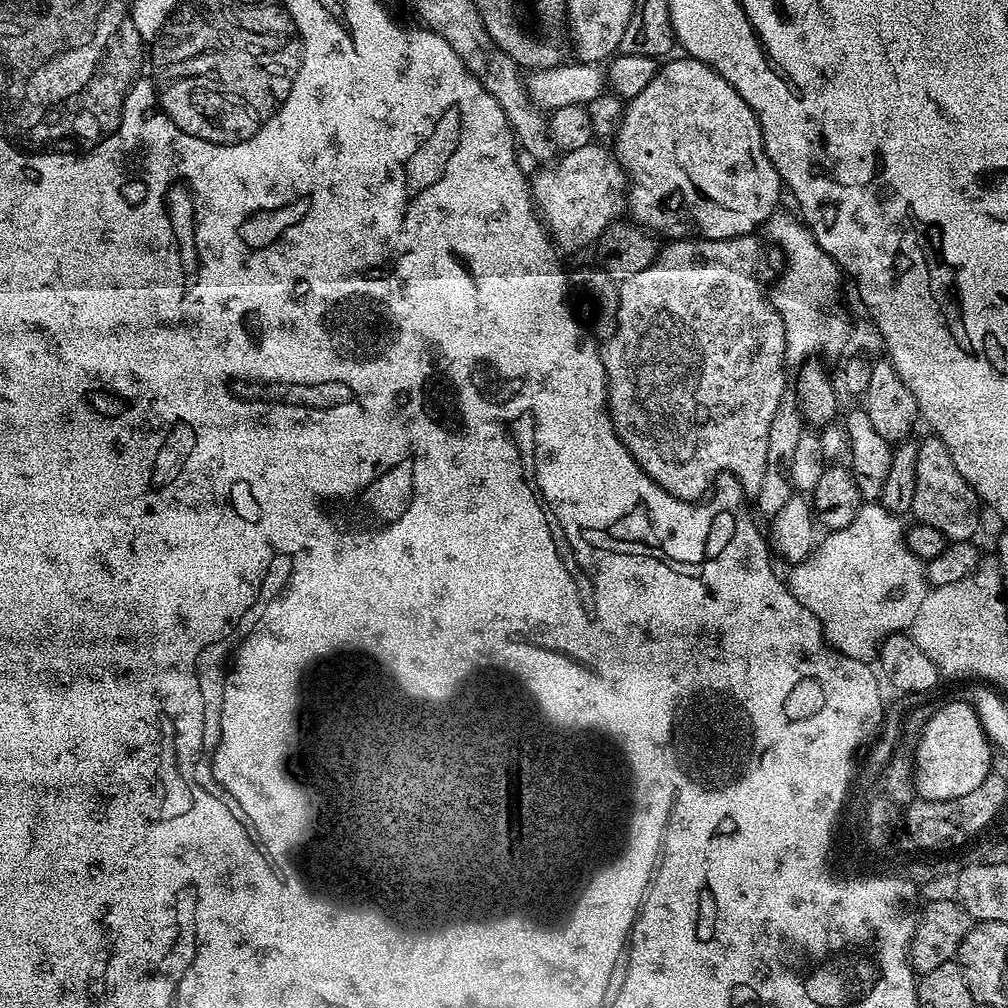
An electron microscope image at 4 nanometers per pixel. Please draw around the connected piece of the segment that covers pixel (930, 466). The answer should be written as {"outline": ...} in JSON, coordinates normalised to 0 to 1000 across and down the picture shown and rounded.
{"outline":[[[925,431],[922,434],[922,437],[912,438],[909,445],[911,482],[907,482],[907,502],[904,511],[909,512],[908,515],[912,519],[927,522],[927,526],[935,526],[935,530],[941,538],[964,536],[972,524],[974,497],[958,478],[958,474],[950,470],[950,462],[946,462],[946,454],[932,433]]]}

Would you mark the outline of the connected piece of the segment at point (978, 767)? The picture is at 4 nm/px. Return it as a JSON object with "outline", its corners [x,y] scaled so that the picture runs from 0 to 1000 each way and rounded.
{"outline":[[[944,694],[928,703],[909,735],[908,785],[918,795],[945,794],[962,788],[980,771],[986,757],[986,742],[973,718],[973,707],[963,697]]]}

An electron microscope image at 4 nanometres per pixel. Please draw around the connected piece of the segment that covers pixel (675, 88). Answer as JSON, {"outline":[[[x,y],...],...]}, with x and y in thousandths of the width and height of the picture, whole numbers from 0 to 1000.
{"outline":[[[678,58],[679,60],[664,59],[664,63],[656,63],[651,68],[651,75],[641,81],[641,89],[633,93],[627,99],[622,100],[619,108],[619,116],[615,119],[615,127],[609,136],[609,150],[611,157],[619,168],[621,176],[621,210],[628,219],[637,226],[642,226],[644,230],[652,235],[666,236],[667,238],[677,238],[680,236],[697,236],[699,238],[723,238],[729,234],[741,234],[749,231],[750,225],[761,223],[761,220],[769,210],[775,205],[774,187],[776,180],[774,170],[768,165],[768,161],[762,156],[762,150],[758,144],[758,131],[754,128],[754,118],[744,109],[744,105],[724,85],[716,73],[709,71],[702,63],[697,63],[694,60]]]}

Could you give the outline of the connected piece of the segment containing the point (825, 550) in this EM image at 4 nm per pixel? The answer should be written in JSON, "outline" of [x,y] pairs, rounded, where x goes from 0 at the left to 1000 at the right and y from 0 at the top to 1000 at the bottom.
{"outline":[[[858,499],[843,522],[821,528],[818,536],[814,535],[807,543],[805,551],[785,564],[786,572],[781,572],[780,578],[786,584],[788,593],[792,593],[792,597],[800,601],[808,613],[812,613],[818,636],[834,651],[858,657],[868,656],[878,634],[904,624],[907,613],[911,613],[911,605],[917,602],[917,594],[923,586],[919,563],[901,546],[899,524],[893,520],[896,520],[894,513],[882,512],[872,499]]]}

